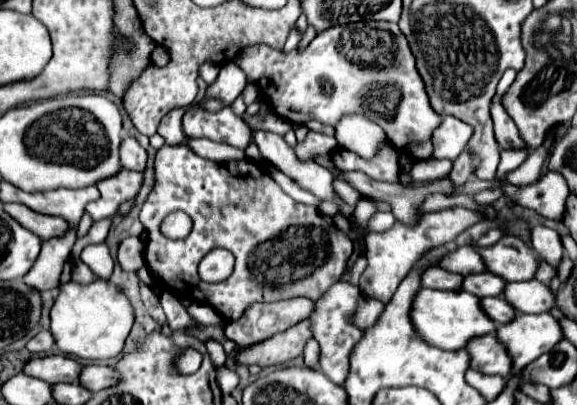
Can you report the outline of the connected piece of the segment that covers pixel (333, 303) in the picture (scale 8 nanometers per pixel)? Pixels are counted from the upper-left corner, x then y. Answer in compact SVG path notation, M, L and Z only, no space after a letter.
M337 282L315 301L314 312L308 319L312 325L314 338L320 345L319 368L337 386L343 386L349 374L349 354L353 346L359 342L359 338L363 336L363 330L349 324L349 314L355 310L357 296L359 296L359 288L345 282Z

